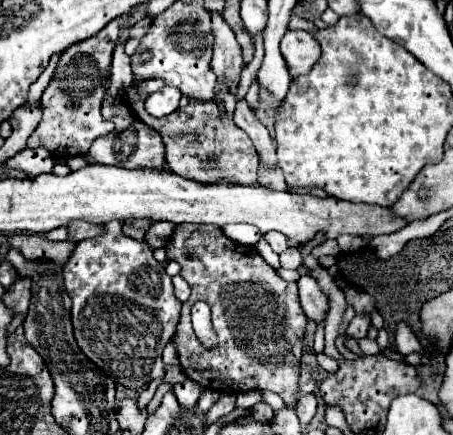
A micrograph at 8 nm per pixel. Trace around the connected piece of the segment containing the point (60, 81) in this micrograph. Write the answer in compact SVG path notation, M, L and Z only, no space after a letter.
M110 22L98 34L64 50L54 78L42 94L42 122L28 138L28 148L46 146L54 156L62 152L62 160L78 154L86 154L98 136L114 130L112 122L106 122L100 114L100 104L104 98L104 82L108 80L108 70L112 62L112 50L120 38L120 24Z

